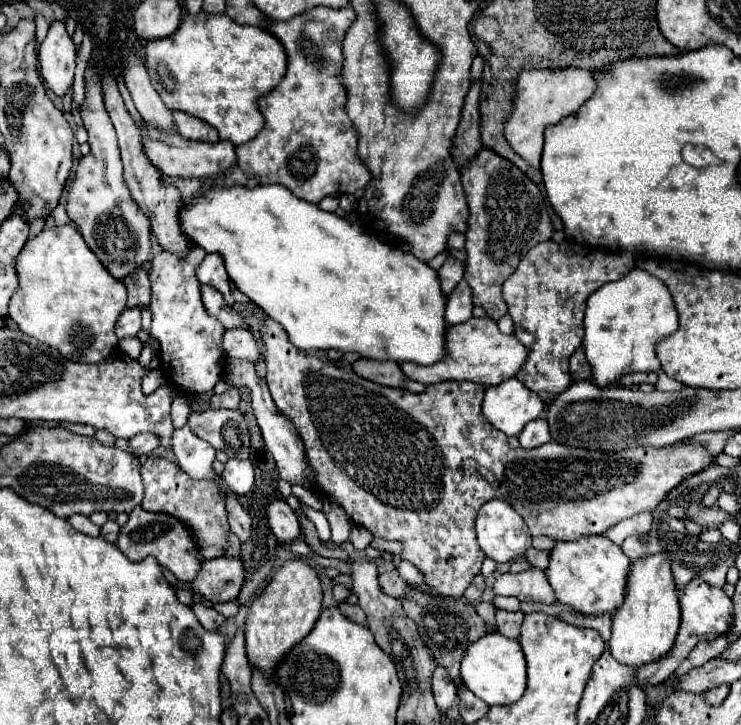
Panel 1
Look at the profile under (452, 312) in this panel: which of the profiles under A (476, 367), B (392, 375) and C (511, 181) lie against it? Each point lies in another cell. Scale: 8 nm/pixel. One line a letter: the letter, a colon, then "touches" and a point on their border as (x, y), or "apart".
A: touches (460, 322)
B: apart
C: touches (471, 291)

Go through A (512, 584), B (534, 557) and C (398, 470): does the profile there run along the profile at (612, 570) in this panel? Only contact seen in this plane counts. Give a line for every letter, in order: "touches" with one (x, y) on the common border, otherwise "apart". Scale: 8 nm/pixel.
A: touches (550, 585)
B: touches (549, 560)
C: touches (579, 537)

